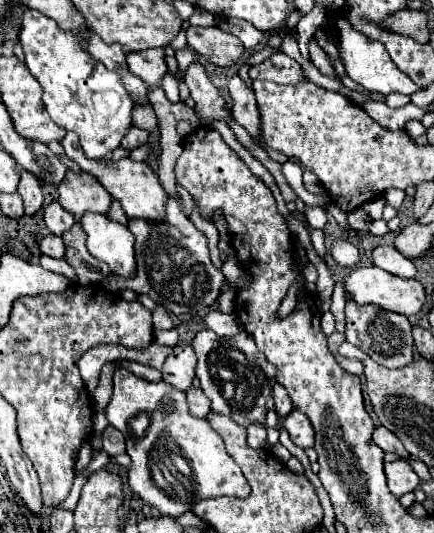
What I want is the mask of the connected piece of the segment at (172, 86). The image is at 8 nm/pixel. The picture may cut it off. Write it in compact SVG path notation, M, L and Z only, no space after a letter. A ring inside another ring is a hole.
M168 71L168 75L164 75L164 85L162 85L162 89L166 91L166 97L172 101L172 103L176 103L180 97L178 97L178 75L174 75L174 73L170 73Z

